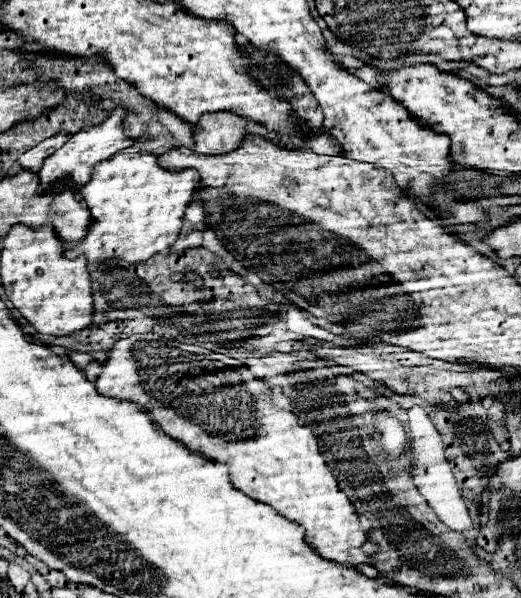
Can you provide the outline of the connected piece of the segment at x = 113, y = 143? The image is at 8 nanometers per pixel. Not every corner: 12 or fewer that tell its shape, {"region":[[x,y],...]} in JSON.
{"region":[[127,108],[85,126],[43,162],[39,188],[83,186],[99,162],[135,140],[125,136]]}

